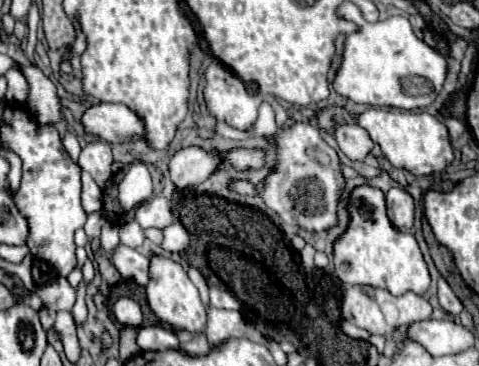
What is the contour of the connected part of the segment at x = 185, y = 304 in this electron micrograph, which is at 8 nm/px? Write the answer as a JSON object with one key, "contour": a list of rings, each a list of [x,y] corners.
{"contour":[[[155,255],[151,259],[149,273],[151,273],[151,281],[147,285],[147,301],[149,301],[151,309],[153,309],[153,313],[161,321],[169,323],[175,329],[185,329],[185,331],[191,331],[193,335],[203,333],[205,331],[205,323],[207,323],[205,307],[203,307],[203,303],[199,299],[197,287],[189,281],[185,269],[179,263],[167,259],[167,257]]]}

